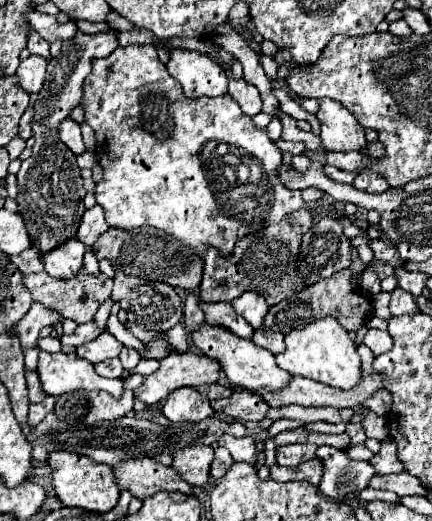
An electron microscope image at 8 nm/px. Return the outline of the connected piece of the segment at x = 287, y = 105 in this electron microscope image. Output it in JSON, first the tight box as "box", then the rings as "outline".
{"box":[276,90,318,128],"outline":[[[276,90],[276,98],[278,98],[278,102],[280,102],[280,106],[282,106],[282,110],[284,110],[286,114],[290,114],[292,118],[308,120],[308,122],[312,124],[312,128],[318,128],[318,120],[316,120],[316,116],[314,116],[314,114],[308,114],[306,110],[302,110],[290,96],[286,96],[284,90]]]}

